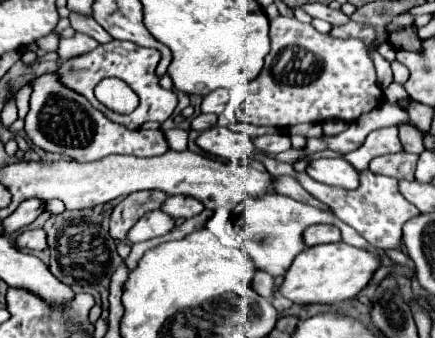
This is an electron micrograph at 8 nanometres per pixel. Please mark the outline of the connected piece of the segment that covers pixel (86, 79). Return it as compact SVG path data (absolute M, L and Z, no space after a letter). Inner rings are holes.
M112 40L108 42L106 46L98 46L96 50L92 50L90 54L84 54L84 56L76 56L72 60L66 60L58 74L62 78L62 82L66 86L72 86L72 90L76 90L78 94L86 96L88 102L98 108L102 114L106 114L112 122L118 122L118 124L124 124L126 128L138 128L140 124L148 122L148 120L156 120L156 122L164 122L166 118L172 116L174 108L176 108L176 94L172 90L164 90L160 84L158 84L158 76L156 76L156 64L160 60L160 54L158 50L152 50L152 48L140 48L132 42L126 42L126 40ZM108 76L116 76L120 80L124 80L140 98L140 104L134 112L130 114L118 114L118 112L112 112L110 108L106 108L104 104L100 104L96 98L94 98L94 86L102 80L102 78L108 78Z

